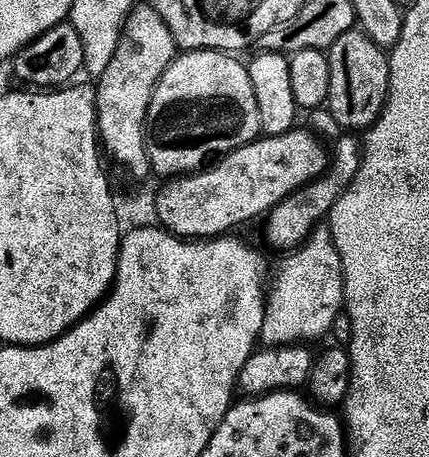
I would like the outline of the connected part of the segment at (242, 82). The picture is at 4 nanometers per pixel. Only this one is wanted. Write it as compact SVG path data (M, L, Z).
M192 50L183 52L171 63L168 70L163 73L157 88L153 92L153 100L149 108L153 108L153 116L169 102L181 100L181 98L201 98L201 96L215 96L215 94L227 94L235 102L241 102L245 116L247 116L247 126L253 130L247 130L247 136L251 142L260 137L259 117L257 116L257 96L253 96L253 80L249 80L249 72L244 63L239 63L238 57L227 52L218 50Z

